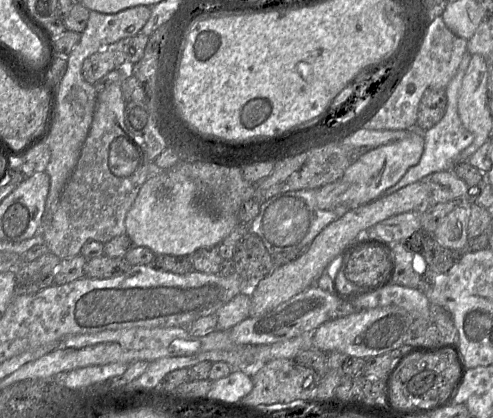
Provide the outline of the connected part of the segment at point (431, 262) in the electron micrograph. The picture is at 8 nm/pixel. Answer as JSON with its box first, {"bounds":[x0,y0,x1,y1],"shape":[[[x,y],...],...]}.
{"bounds":[400,228,464,286],"shape":[[[421,228],[400,243],[407,251],[417,253],[418,257],[424,261],[426,271],[421,271],[424,277],[424,286],[430,284],[428,278],[433,274],[446,275],[450,268],[461,259],[464,252],[443,247],[438,243],[433,233]]]}

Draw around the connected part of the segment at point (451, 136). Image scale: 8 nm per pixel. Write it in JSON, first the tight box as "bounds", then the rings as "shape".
{"bounds":[381,52,474,196],"shape":[[[469,52],[464,54],[455,75],[445,88],[447,103],[444,116],[434,126],[424,131],[424,149],[419,162],[410,167],[402,178],[394,186],[385,190],[381,196],[390,195],[409,184],[420,181],[423,177],[432,173],[452,170],[456,164],[462,163],[459,162],[460,153],[471,145],[474,140],[473,134],[464,127],[458,114],[459,91],[471,56]]]}

